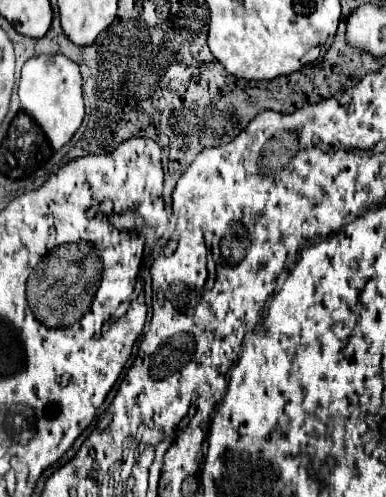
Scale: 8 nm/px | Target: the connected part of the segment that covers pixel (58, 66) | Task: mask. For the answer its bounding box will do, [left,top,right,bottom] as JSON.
[19,54,83,152]

